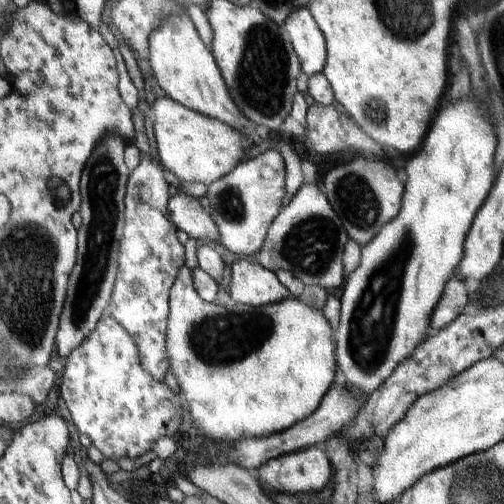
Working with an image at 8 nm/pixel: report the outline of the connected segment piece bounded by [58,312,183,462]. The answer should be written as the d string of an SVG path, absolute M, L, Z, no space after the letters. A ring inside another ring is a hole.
M104 312L97 327L67 358L68 361L59 374L59 396L70 411L76 428L90 438L92 445L105 458L118 462L126 456L136 460L148 450L153 450L158 438L168 436L172 439L178 432L183 423L181 397L172 393L164 381L158 382L150 373L147 373L134 337L110 313Z

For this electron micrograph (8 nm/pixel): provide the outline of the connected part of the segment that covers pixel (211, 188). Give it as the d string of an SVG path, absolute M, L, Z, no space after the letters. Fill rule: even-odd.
M264 147L250 158L238 163L234 170L208 185L208 214L214 221L219 242L230 252L255 255L265 241L272 221L284 207L285 164L271 147Z

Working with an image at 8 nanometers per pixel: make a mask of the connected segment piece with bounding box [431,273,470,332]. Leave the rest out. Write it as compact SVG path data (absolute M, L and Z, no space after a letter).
M458 273L446 281L439 303L431 314L432 332L447 327L464 313L464 306L468 304L469 294L465 280Z

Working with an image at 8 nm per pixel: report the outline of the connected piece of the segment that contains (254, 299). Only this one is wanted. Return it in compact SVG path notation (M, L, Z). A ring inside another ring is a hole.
M235 260L230 278L230 296L240 304L266 306L294 297L274 271L254 261Z

